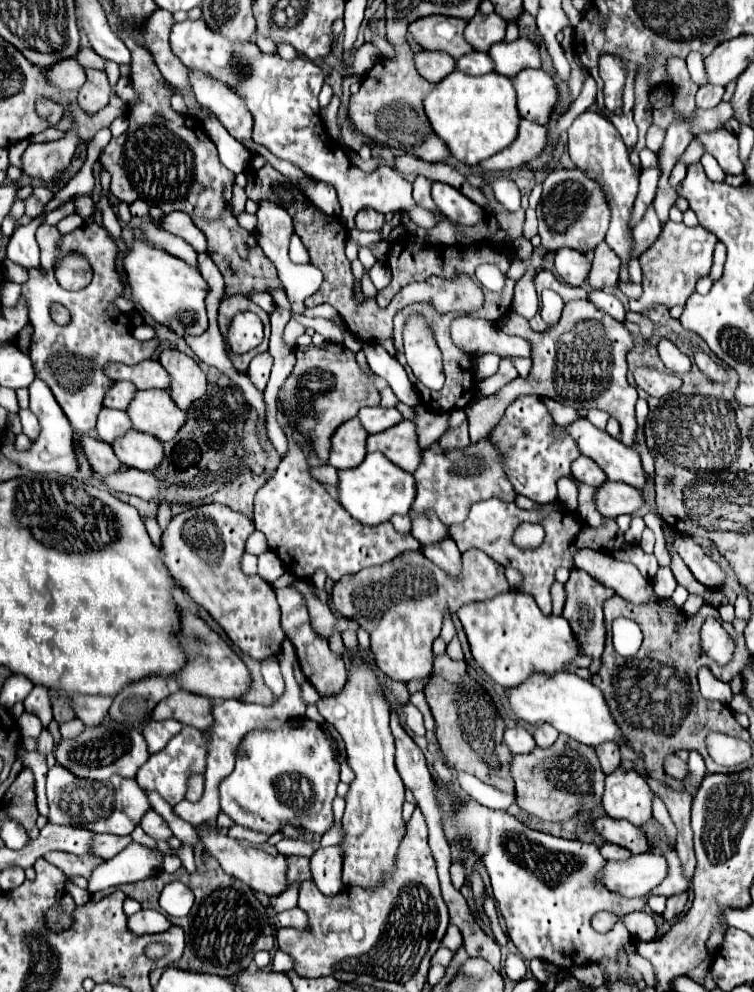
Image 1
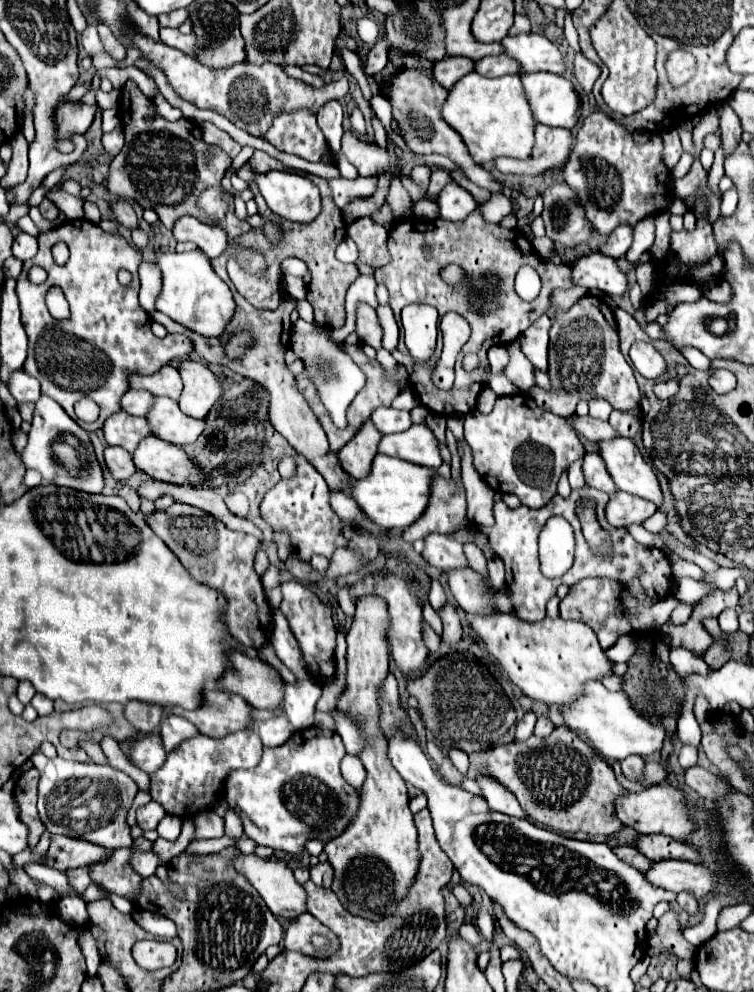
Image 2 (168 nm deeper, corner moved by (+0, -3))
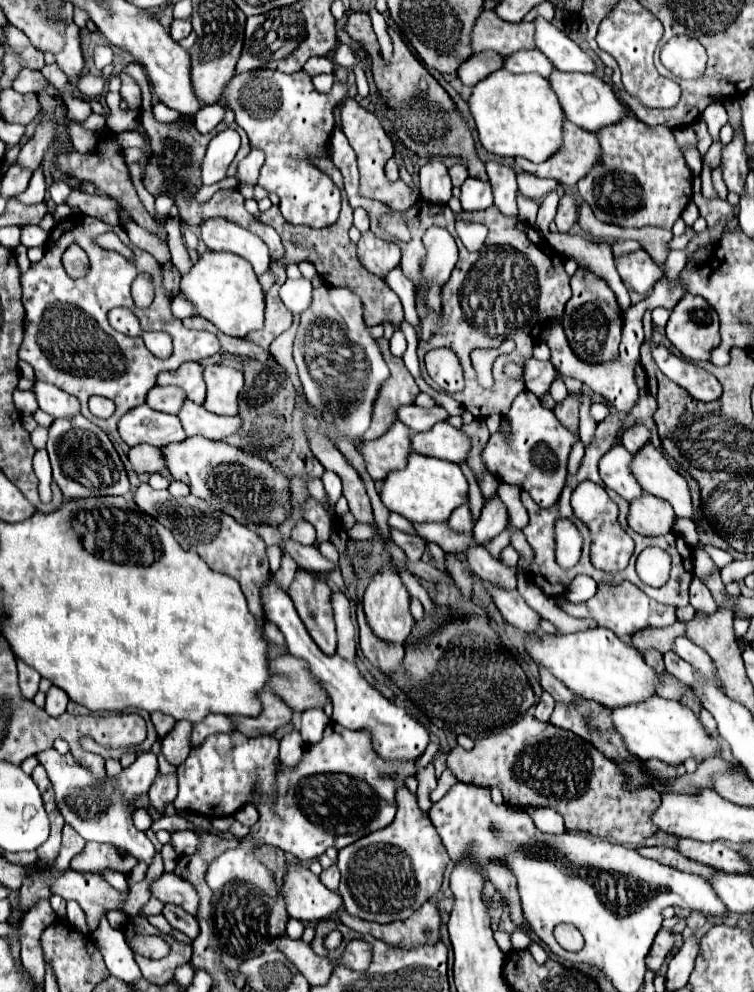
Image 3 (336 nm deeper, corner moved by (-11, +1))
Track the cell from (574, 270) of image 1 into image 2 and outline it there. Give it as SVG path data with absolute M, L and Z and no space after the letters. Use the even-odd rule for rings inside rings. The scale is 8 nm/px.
M590 252L580 256L572 264L572 284L584 286L588 290L598 288L604 294L612 296L626 292L628 278L624 272L618 270L614 258L600 252Z

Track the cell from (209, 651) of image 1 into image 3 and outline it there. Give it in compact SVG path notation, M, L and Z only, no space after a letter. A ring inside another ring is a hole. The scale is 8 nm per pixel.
M291 654L271 660L271 688L281 696L295 712L305 712L307 708L325 708L329 702L327 692L311 676L305 660Z

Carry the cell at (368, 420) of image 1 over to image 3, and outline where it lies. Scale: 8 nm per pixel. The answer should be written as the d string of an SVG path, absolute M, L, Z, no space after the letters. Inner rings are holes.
M415 404L399 408L399 420L403 424L407 424L413 432L427 432L437 422L443 422L447 418L449 418L449 414L441 406L433 406L429 410L427 408L419 408Z

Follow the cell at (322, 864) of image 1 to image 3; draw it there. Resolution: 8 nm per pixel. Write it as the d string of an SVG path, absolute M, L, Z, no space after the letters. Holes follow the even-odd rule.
M333 864L331 868L323 870L323 872L321 872L321 882L323 882L329 890L337 890L337 886L339 886L339 868Z

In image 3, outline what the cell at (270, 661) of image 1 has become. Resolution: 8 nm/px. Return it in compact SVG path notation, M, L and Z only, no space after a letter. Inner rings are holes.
M311 708L301 714L301 738L305 744L317 744L323 738L323 730L329 724L329 718L321 708Z

